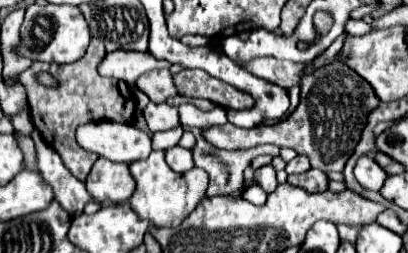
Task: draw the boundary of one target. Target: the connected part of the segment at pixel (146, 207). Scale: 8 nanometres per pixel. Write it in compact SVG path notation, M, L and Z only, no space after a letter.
M152 151L146 159L130 163L130 173L136 181L136 191L132 193L128 203L140 219L146 219L156 227L174 227L182 223L186 213L194 211L208 187L208 175L202 169L194 167L184 175L174 173L164 161L164 151Z

